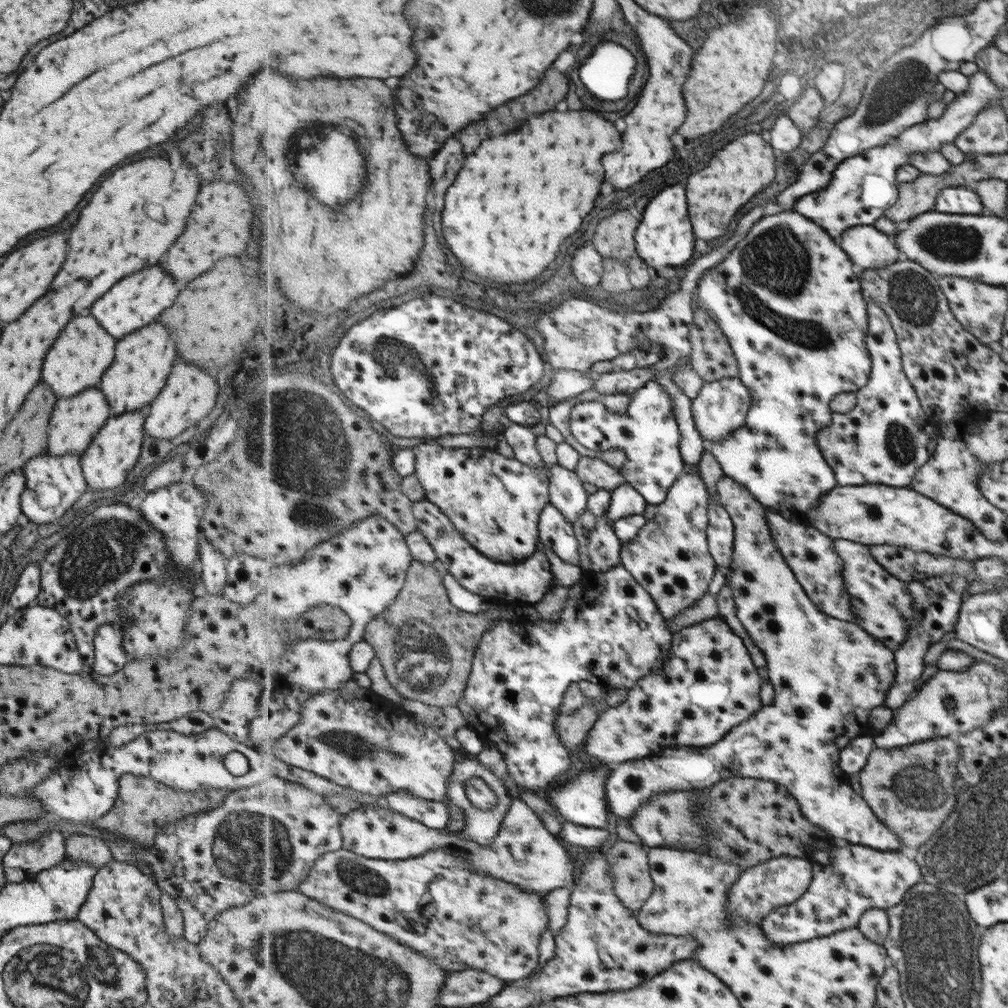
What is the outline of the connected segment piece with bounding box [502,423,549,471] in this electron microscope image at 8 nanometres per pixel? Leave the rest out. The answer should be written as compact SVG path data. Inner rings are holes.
M511 423L507 428L502 430L506 442L512 447L514 451L514 458L521 462L527 463L532 467L539 467L547 469L549 467L543 460L541 453L536 445L536 438L529 426L522 424Z

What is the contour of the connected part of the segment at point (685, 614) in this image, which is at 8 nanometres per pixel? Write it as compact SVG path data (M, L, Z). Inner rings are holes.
M708 592L697 605L690 606L689 609L683 610L682 613L678 614L678 617L667 620L667 623L670 631L674 635L677 632L681 632L684 628L699 624L704 620L716 618L719 614L720 608L718 600Z

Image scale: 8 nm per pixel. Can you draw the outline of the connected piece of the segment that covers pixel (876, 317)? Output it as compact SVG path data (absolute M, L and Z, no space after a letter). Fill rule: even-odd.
M868 302L870 330L867 337L867 346L872 354L872 373L868 383L857 393L845 392L839 394L831 401L834 410L834 421L831 426L824 428L819 434L823 456L827 462L834 467L837 474L838 484L841 486L863 486L863 484L881 484L896 487L909 487L918 470L934 453L937 438L933 436L933 426L927 424L927 414L919 402L919 396L915 390L914 383L906 375L903 362L902 350L898 343L898 333L889 315L878 302Z

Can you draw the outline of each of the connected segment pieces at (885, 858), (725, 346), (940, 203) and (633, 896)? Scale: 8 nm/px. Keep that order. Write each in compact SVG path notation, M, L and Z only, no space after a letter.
M847 843L843 846L817 849L809 860L814 866L814 880L807 892L797 902L775 909L762 922L766 937L777 946L807 942L856 928L867 911L872 908L893 908L901 904L907 893L923 880L922 866L919 866L915 858L911 860L899 851L882 851L870 846Z
M704 309L694 310L690 341L693 347L690 362L704 381L715 382L739 376L739 362L730 338Z
M970 186L954 187L939 191L935 212L941 214L971 214L984 213L982 202L979 202L979 194Z
M617 840L606 857L611 867L615 894L627 908L639 912L656 889L650 849L645 845Z

